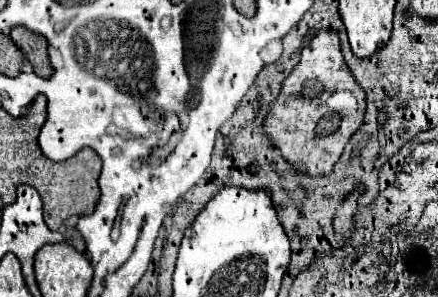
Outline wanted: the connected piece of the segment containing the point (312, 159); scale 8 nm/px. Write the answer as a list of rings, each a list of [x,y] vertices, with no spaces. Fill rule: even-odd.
[[[318,31],[310,45],[302,49],[300,63],[286,77],[278,99],[268,111],[264,129],[300,173],[328,175],[352,133],[362,125],[364,113],[366,93],[346,67],[338,33]]]

